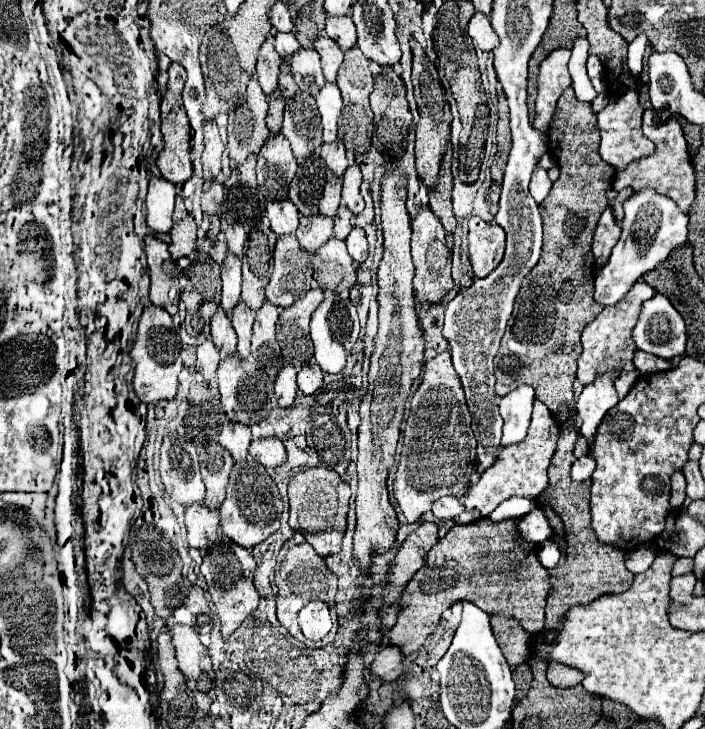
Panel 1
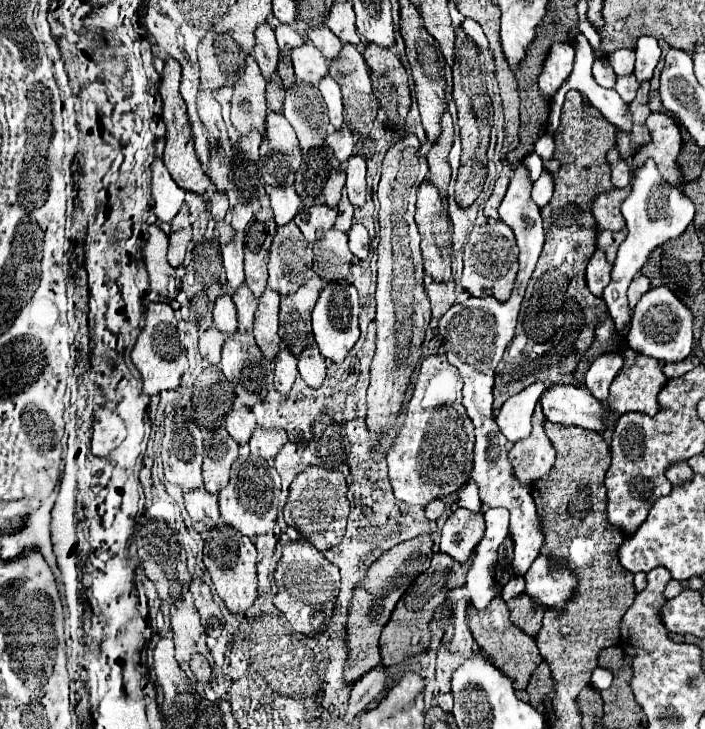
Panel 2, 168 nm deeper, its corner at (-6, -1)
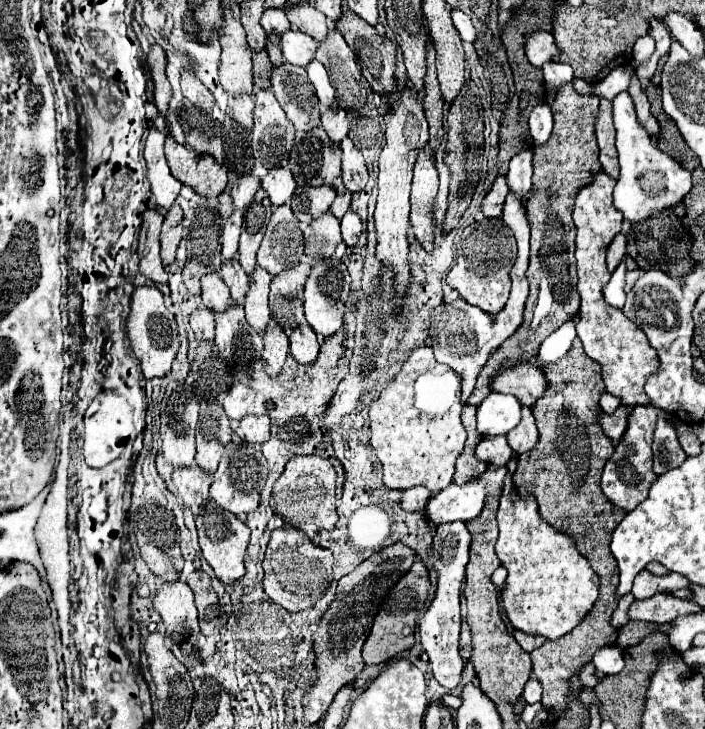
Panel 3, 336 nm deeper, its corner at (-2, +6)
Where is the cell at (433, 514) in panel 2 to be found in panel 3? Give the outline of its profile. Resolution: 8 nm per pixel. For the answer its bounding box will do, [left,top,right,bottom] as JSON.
[399,487,431,511]

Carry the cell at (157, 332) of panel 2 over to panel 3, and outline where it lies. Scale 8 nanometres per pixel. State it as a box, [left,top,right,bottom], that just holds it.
[127,287,179,379]

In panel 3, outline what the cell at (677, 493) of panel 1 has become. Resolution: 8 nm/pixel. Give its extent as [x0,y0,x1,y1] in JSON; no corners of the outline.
[653,419,687,475]

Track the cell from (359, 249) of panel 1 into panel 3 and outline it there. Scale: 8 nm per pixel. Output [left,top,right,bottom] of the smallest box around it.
[341,211,363,247]

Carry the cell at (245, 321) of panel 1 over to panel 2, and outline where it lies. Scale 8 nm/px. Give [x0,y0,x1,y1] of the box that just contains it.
[233,286,257,332]

